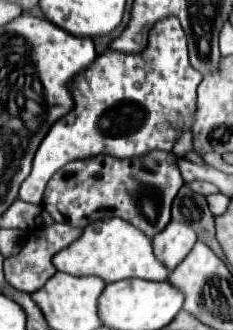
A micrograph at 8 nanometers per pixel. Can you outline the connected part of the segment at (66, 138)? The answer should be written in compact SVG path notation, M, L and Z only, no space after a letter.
M176 17L162 19L150 29L144 53L104 51L92 67L74 79L72 93L76 107L58 119L40 143L32 173L22 183L18 197L26 203L40 205L46 183L60 167L92 155L108 153L124 159L154 149L172 151L178 133L192 125L196 87L200 81L202 75L188 61L186 35Z

